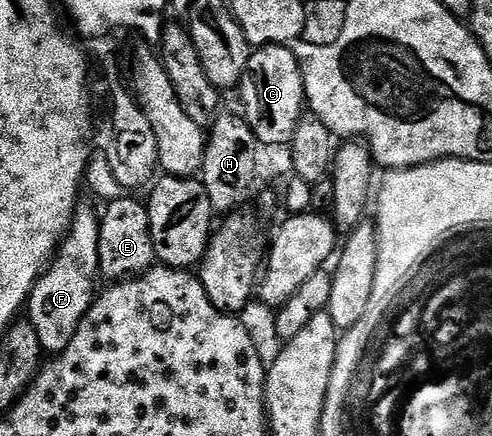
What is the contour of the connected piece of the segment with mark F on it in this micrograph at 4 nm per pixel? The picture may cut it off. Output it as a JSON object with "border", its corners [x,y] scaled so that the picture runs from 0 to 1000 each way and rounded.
{"border":[[[173,463],[159,466],[148,511],[126,548],[93,617],[75,635],[55,690],[55,732],[71,748],[79,784],[93,810],[114,812],[140,791],[161,757],[161,739],[189,700],[201,644],[201,541],[205,507],[199,479]]]}

